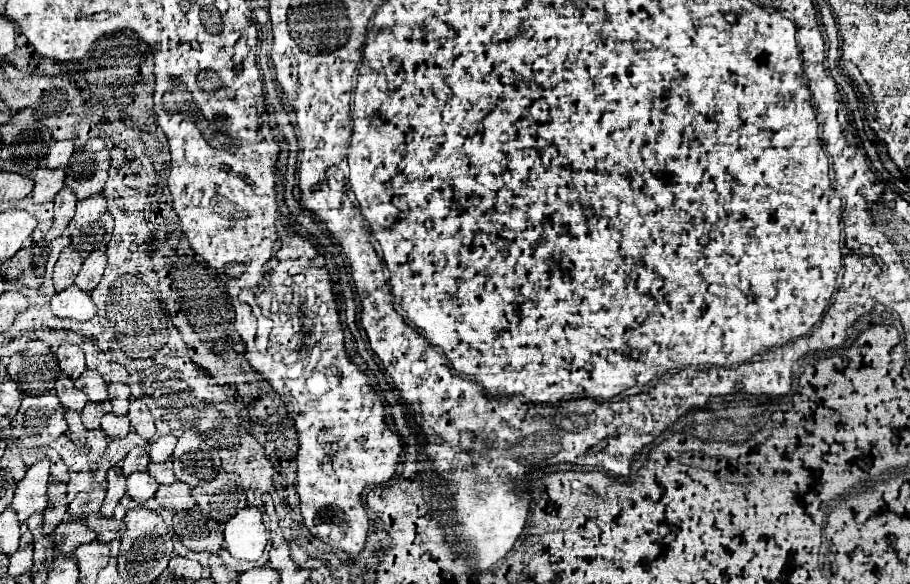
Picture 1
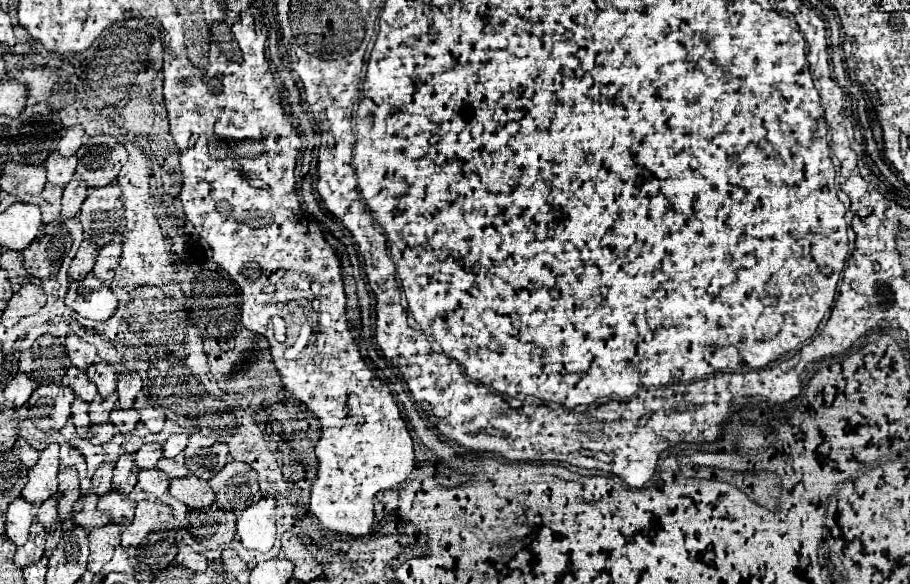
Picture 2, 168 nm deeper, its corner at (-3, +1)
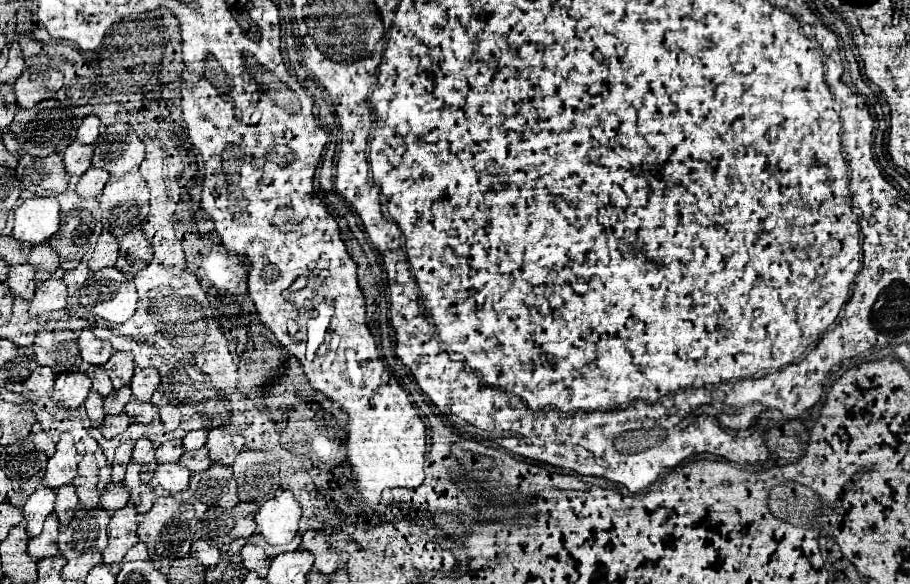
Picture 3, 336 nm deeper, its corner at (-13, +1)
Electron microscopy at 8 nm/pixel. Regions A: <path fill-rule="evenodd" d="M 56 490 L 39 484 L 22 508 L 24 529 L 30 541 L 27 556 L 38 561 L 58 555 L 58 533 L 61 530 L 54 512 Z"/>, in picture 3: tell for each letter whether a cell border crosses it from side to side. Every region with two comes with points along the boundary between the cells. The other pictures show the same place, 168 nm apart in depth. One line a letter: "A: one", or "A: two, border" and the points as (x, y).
A: two, border (52, 513), (43, 521), (39, 534), (30, 538)

